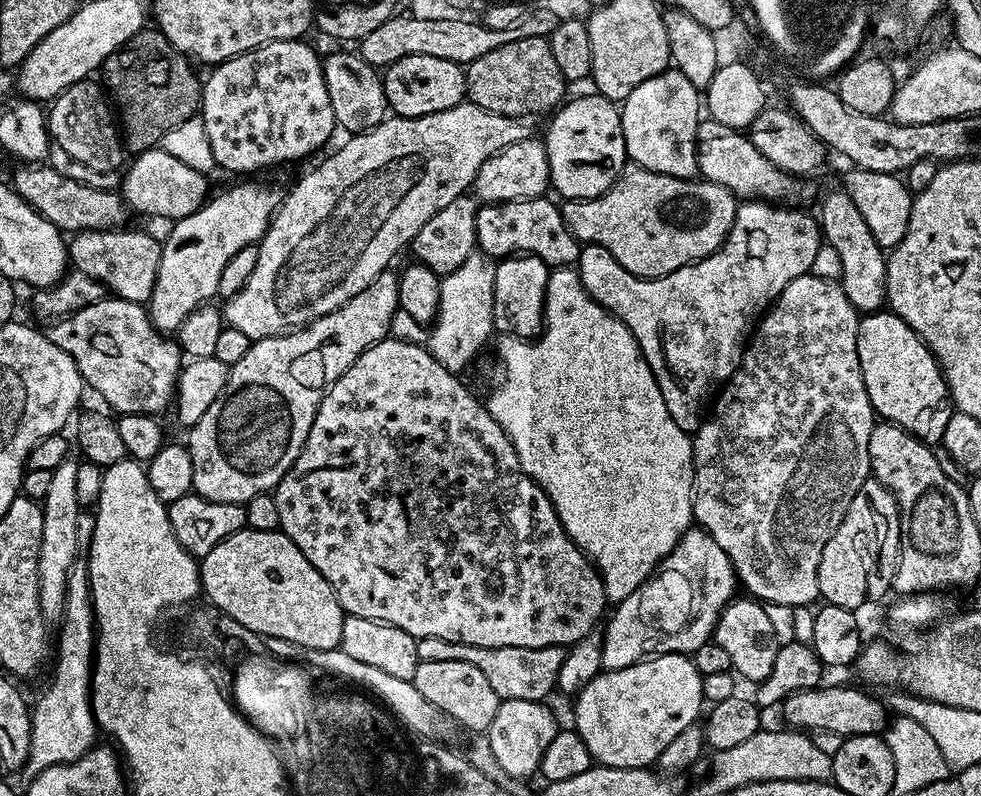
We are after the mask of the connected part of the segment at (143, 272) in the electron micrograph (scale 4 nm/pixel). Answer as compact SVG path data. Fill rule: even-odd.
M132 227L75 233L67 241L68 259L75 271L90 274L90 278L102 282L113 297L147 305L158 274L161 241Z

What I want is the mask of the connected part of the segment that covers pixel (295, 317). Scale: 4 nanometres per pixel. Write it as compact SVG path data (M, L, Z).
M465 102L450 110L426 114L413 120L405 116L393 115L391 118L385 118L383 122L368 132L357 132L349 135L348 141L333 156L326 157L317 168L310 169L281 199L280 207L276 215L272 217L272 225L266 230L263 240L258 245L260 253L258 254L258 262L254 265L254 274L250 274L250 282L246 282L246 286L242 286L242 290L238 290L238 294L227 297L225 304L228 305L223 305L222 315L225 325L234 330L242 330L242 334L246 334L246 338L254 341L267 336L278 336L293 328L302 328L312 320L317 320L319 316L325 316L338 310L338 306L350 302L350 298L354 298L354 294L362 294L362 290L366 290L366 286L370 286L370 282L374 282L374 278L378 278L378 274L382 274L391 265L388 263L403 248L405 251L411 245L418 230L422 230L422 226L426 226L426 222L430 222L430 218L434 218L434 214L438 214L438 210L446 210L446 206L450 206L450 202L454 202L454 198L465 195L475 185L478 170L482 170L482 162L486 162L486 158L506 150L506 146L510 146L514 142L529 139L533 135L532 124L533 121L528 118L494 114L490 110L482 110L474 103Z

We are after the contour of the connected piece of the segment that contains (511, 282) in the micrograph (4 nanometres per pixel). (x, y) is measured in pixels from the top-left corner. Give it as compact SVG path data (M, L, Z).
M523 254L501 259L493 269L493 329L502 336L537 339L543 333L545 292L550 268L537 256Z

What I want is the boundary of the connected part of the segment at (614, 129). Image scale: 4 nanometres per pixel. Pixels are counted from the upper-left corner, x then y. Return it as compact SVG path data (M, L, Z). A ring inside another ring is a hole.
M591 95L561 103L551 117L548 133L542 136L550 162L551 187L557 188L564 200L593 200L612 187L626 168L628 151L622 138L620 108L604 96Z

